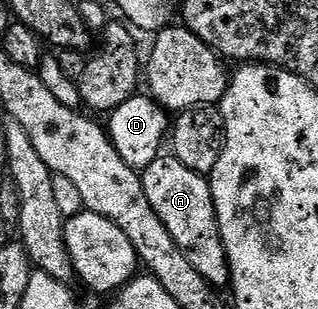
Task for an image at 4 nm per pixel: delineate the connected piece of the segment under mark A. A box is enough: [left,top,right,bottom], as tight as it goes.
[142,154,230,285]

